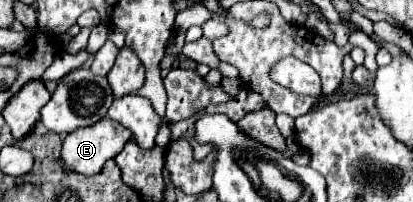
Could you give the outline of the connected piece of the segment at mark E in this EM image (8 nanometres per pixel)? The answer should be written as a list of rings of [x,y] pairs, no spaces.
[[[103,118],[93,126],[69,132],[63,140],[61,158],[65,160],[67,168],[93,176],[101,172],[103,164],[109,158],[115,158],[123,150],[123,144],[131,138],[131,130],[123,128],[111,118]]]

